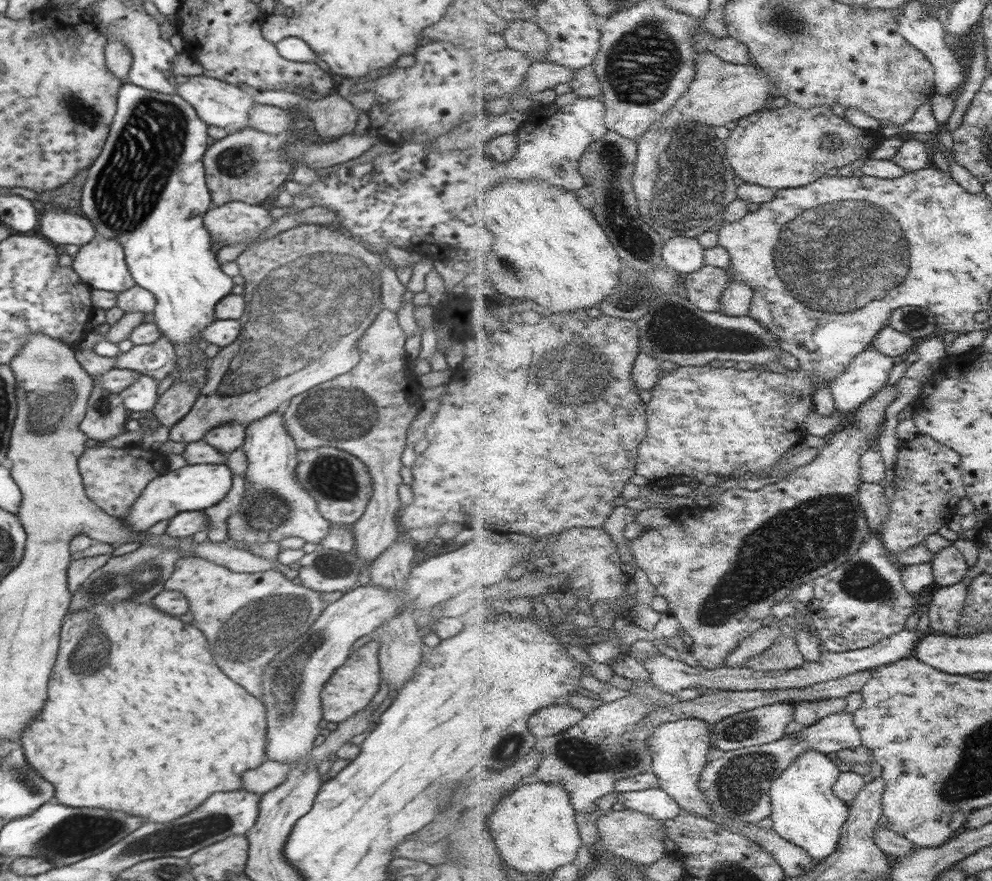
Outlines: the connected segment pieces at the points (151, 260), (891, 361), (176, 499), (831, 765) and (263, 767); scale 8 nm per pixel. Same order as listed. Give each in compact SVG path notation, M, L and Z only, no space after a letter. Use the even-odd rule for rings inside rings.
M130 82L123 83L117 94L117 111L112 124L109 126L109 135L105 140L100 155L90 167L88 180L86 180L84 190L82 190L82 212L84 212L87 220L90 220L90 223L100 236L106 238L106 240L116 240L121 245L128 270L135 280L135 284L149 290L155 297L154 321L160 330L160 334L171 338L171 343L178 347L197 345L194 342L196 336L201 335L201 332L217 319L214 316L214 306L222 298L229 296L234 286L232 277L226 275L220 269L217 253L212 253L214 241L212 241L212 237L210 237L210 233L206 231L206 226L204 225L203 216L209 211L210 204L212 204L212 197L210 197L210 191L208 191L208 186L206 185L206 170L203 164L203 156L208 148L207 128L208 124L200 120L196 109L177 93L164 94L146 90Z
M868 347L860 356L854 359L846 374L839 376L839 379L831 385L839 410L845 410L852 416L854 411L860 409L866 401L878 395L883 388L888 386L888 380L890 380L890 374L892 374L894 366L896 366L894 356L888 356L876 347Z
M224 463L189 464L173 471L168 470L147 484L142 494L135 499L127 517L122 518L123 525L134 532L144 533L156 522L170 519L179 512L204 512L226 498L232 486L232 479L232 471Z
M810 749L801 754L785 775L773 784L773 828L788 840L805 848L820 862L839 849L845 824L851 815L851 807L835 793L842 774L840 766L829 754Z
M267 759L258 768L244 772L244 775L242 775L242 789L259 795L270 792L286 781L290 767L290 763L280 763Z

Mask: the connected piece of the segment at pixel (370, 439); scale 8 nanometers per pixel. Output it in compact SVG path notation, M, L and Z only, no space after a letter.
M383 309L357 340L361 360L356 367L323 382L318 387L313 387L310 391L302 392L282 408L283 424L294 439L298 450L333 447L353 454L367 466L373 480L373 495L362 516L353 524L355 543L352 552L356 558L368 564L402 537L402 528L397 520L399 508L402 506L398 494L399 486L402 484L400 456L407 446L406 432L410 432L410 424L414 424L414 416L423 408L423 401L420 398L422 387L418 383L418 377L407 368L410 359L404 349L406 339L396 314Z

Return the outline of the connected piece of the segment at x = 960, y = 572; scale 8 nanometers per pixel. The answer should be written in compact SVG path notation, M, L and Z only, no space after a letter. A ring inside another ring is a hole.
M949 545L934 554L931 560L933 579L940 587L952 586L961 582L966 574L966 562L960 550Z

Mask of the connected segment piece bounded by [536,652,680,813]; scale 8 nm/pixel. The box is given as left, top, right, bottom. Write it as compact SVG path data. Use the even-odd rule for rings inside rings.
M627 652L617 656L611 666L617 674L628 676L634 682L633 688L630 688L631 697L600 706L570 730L539 739L536 746L543 756L536 775L546 784L564 784L580 812L597 810L598 800L614 793L619 780L654 772L655 758L650 739L658 726L645 725L644 721L658 708L680 702L676 693L667 693L656 686L645 662L632 658ZM646 698L660 704L648 704Z

